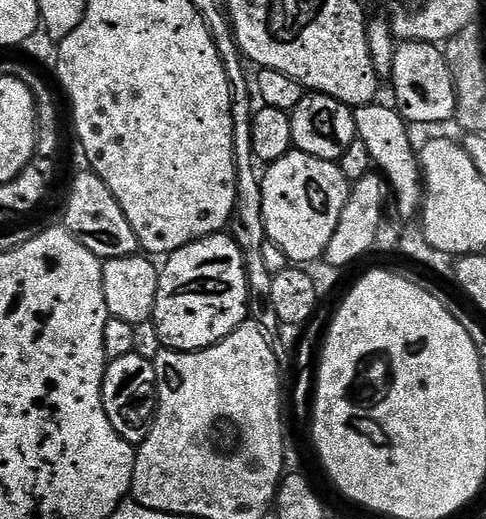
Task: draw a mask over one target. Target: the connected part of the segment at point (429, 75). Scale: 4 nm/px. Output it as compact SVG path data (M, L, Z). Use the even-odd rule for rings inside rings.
M401 42L397 47L392 55L392 91L401 117L412 125L451 120L456 114L456 91L445 52L435 43Z

